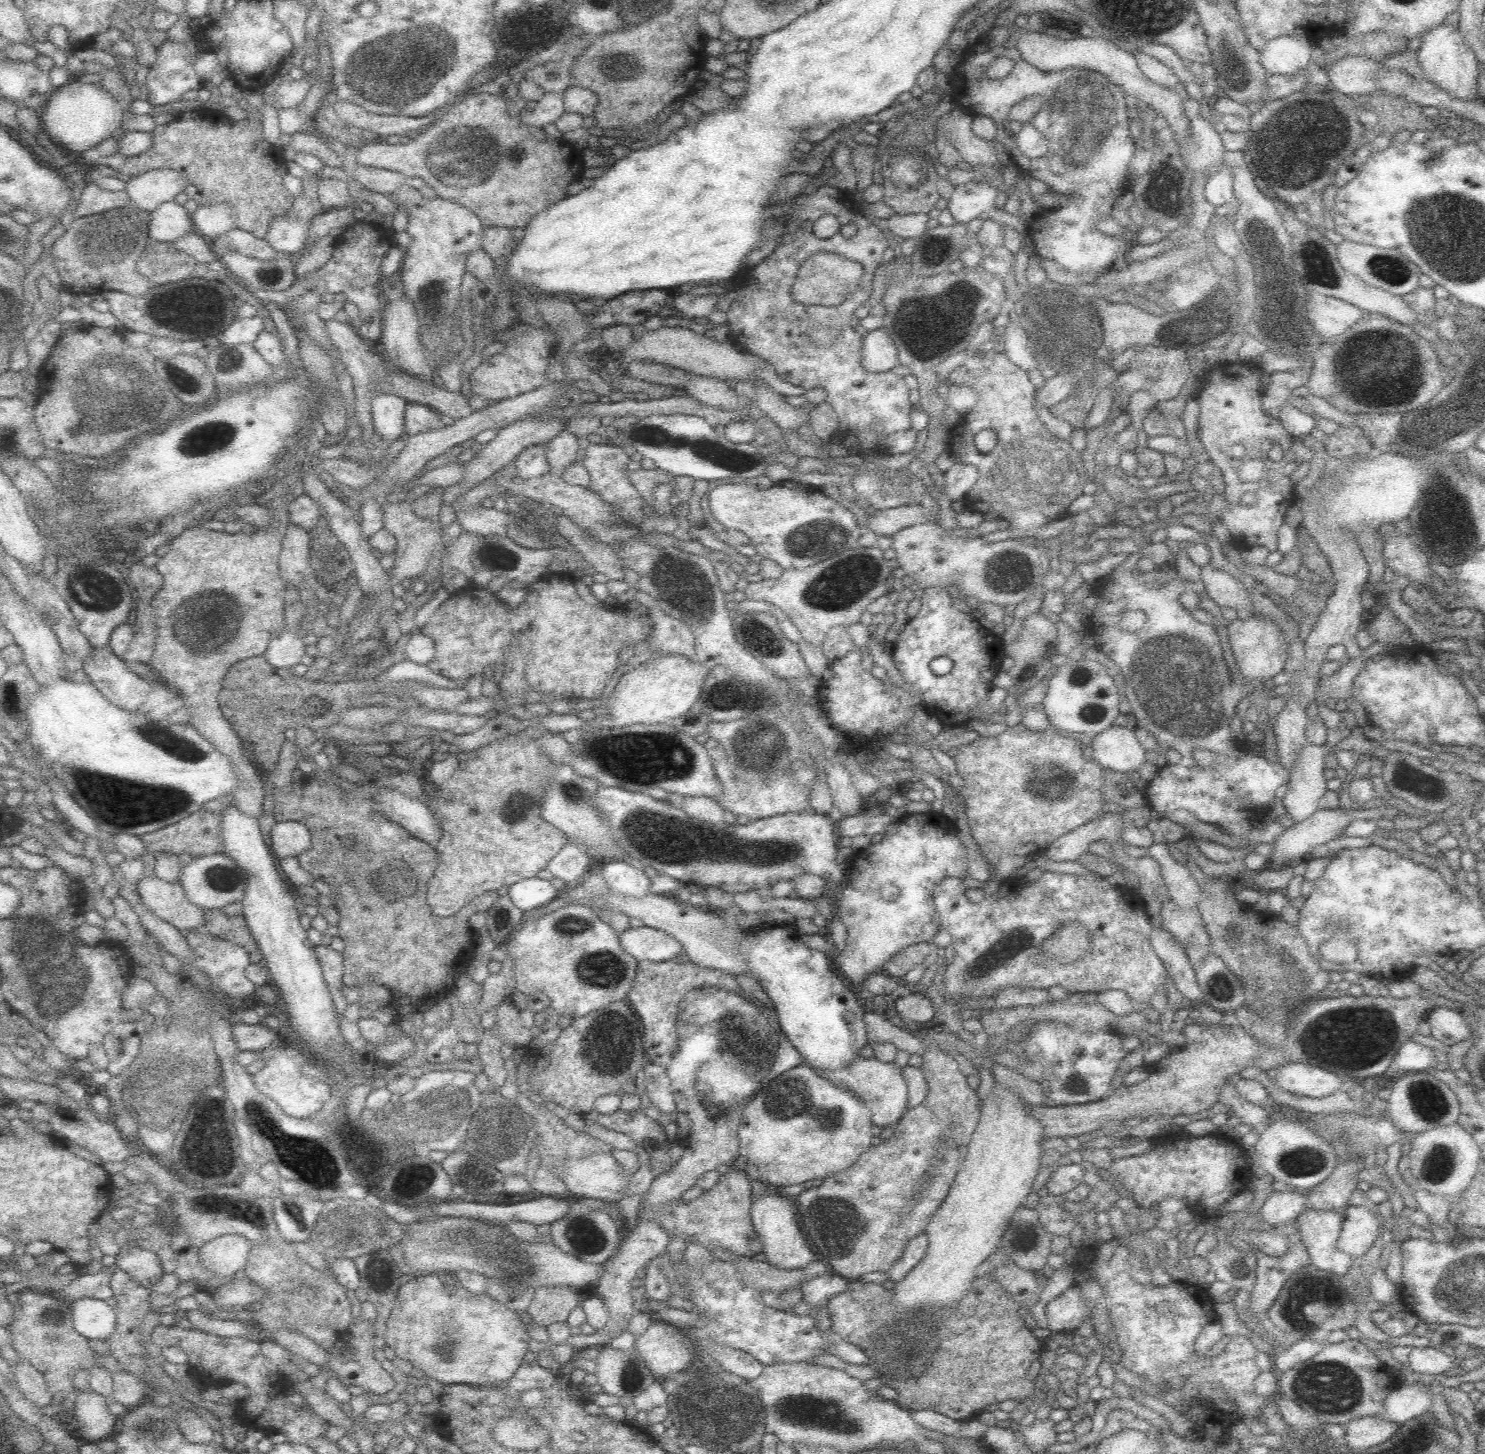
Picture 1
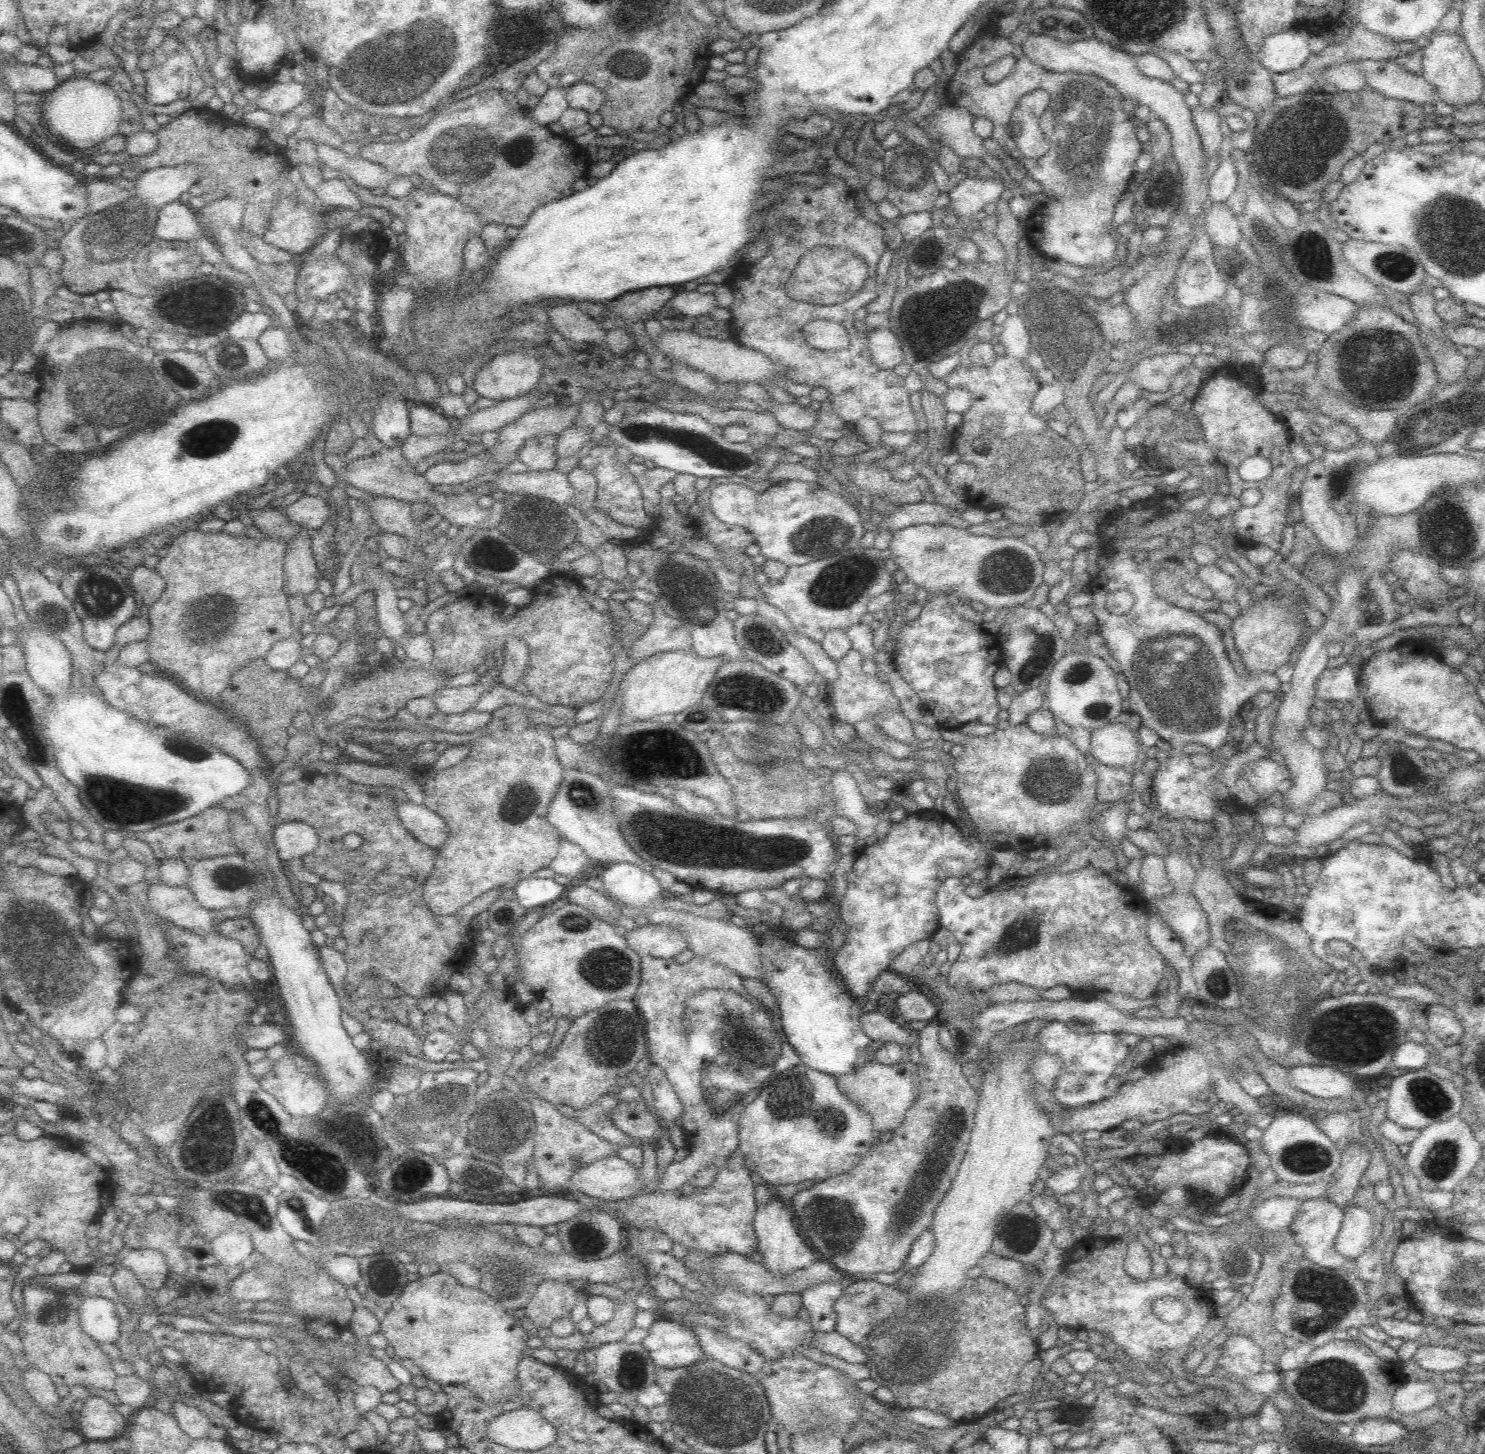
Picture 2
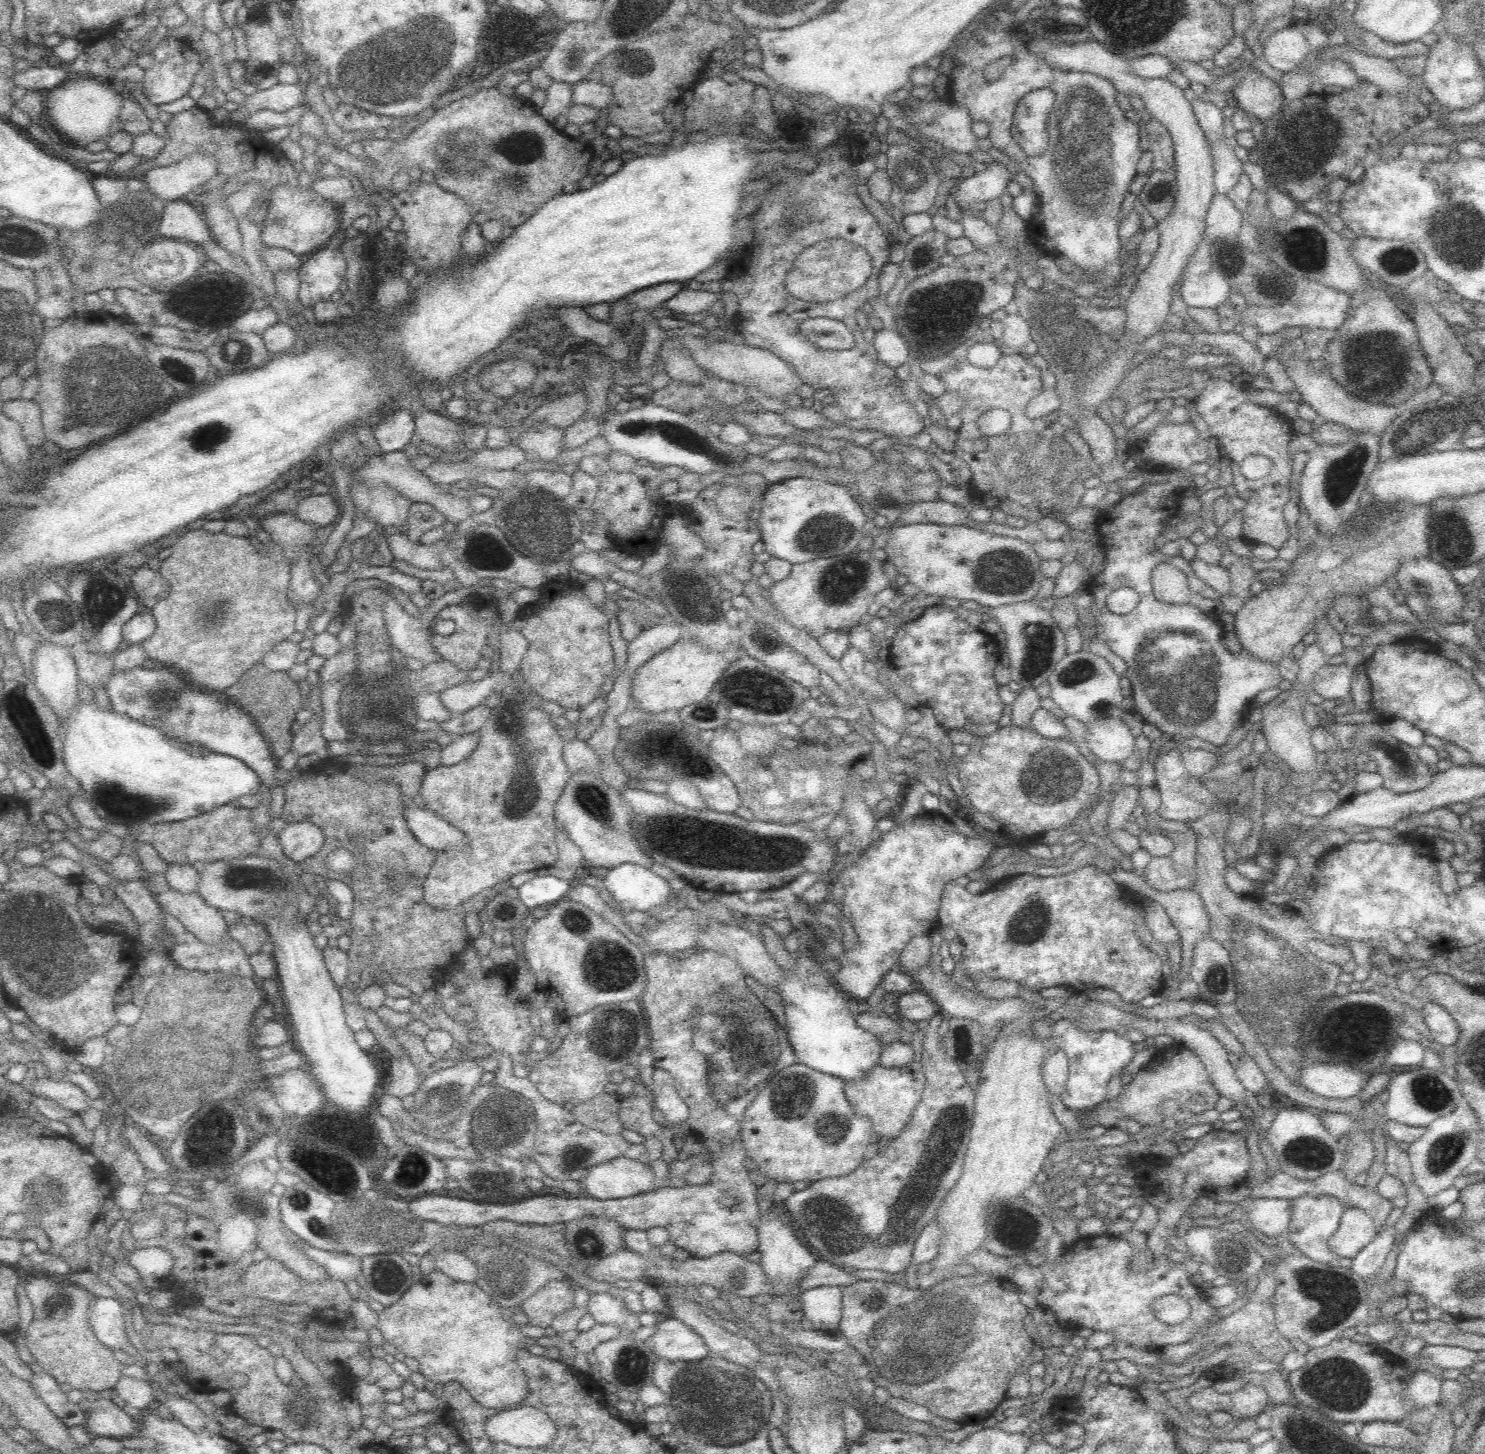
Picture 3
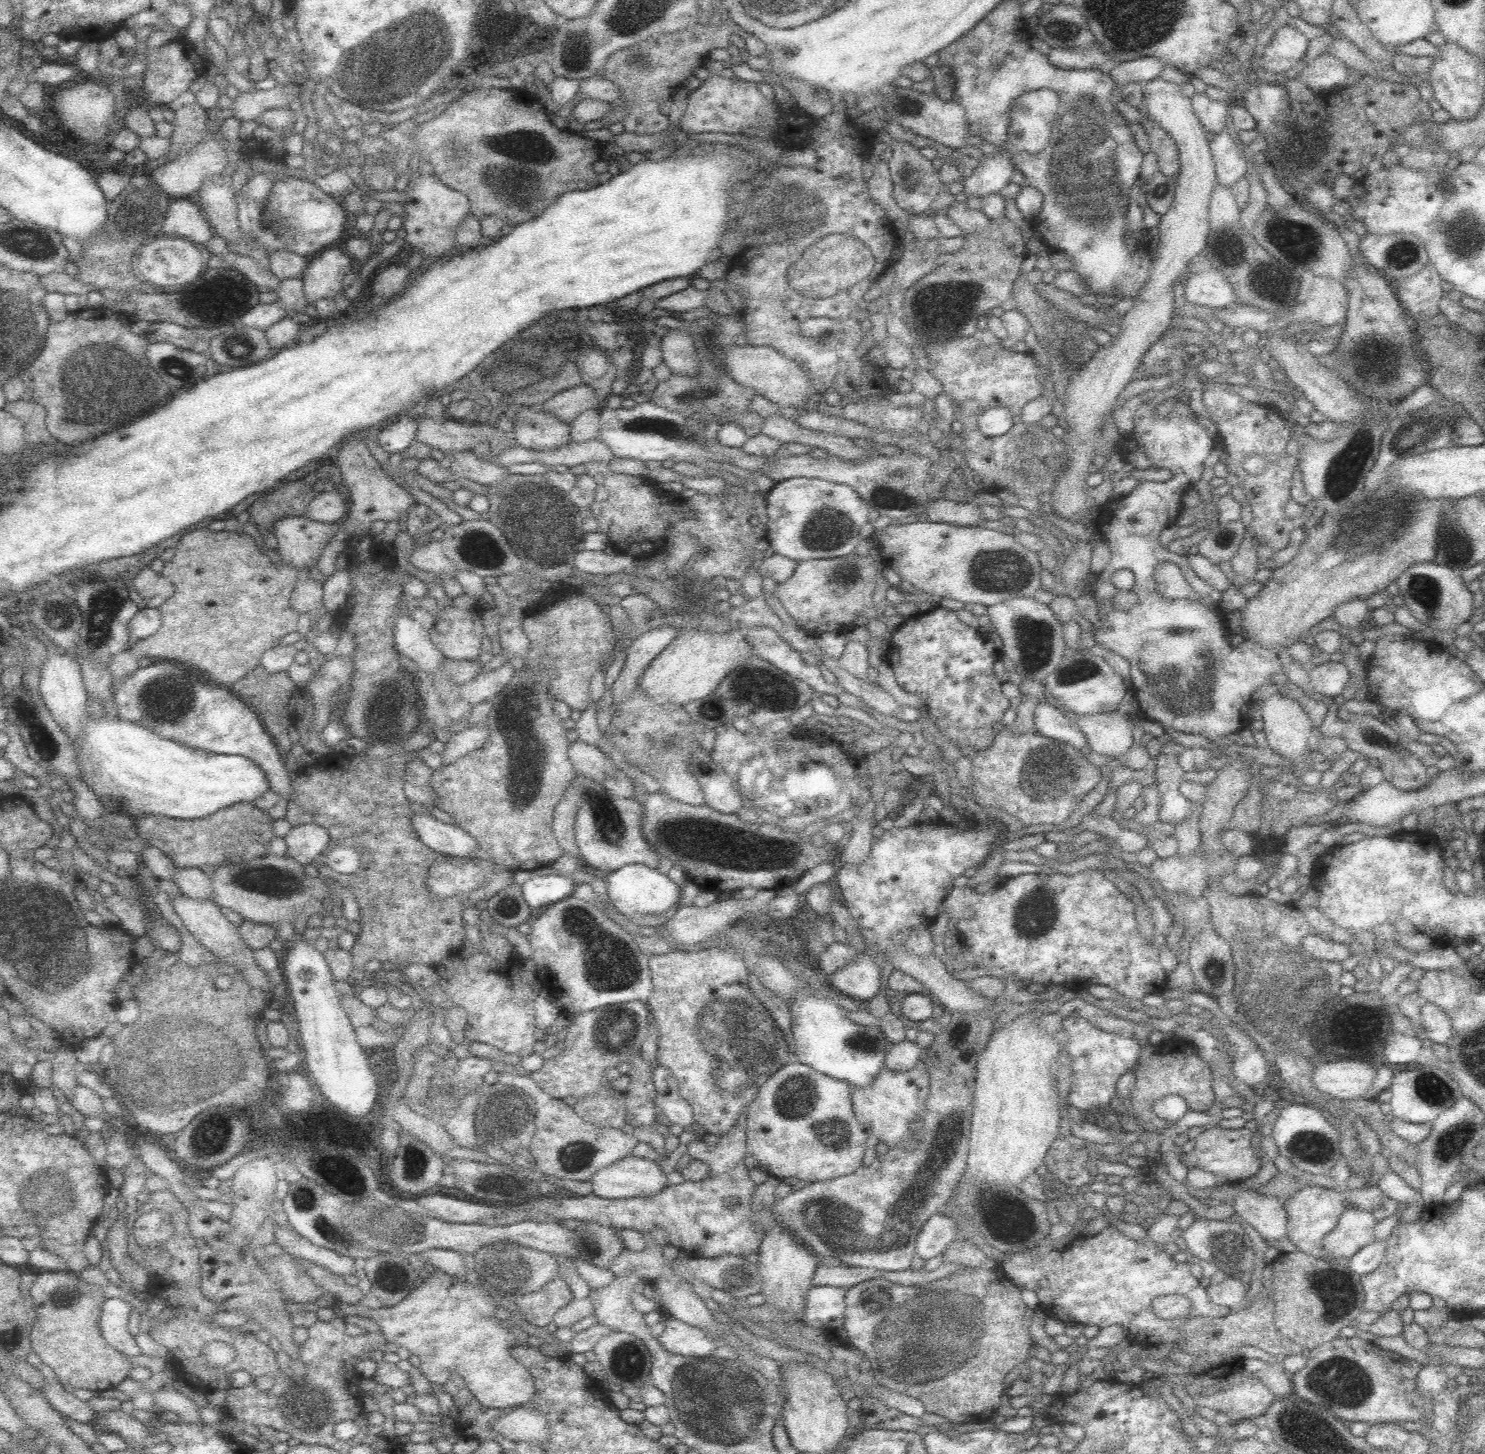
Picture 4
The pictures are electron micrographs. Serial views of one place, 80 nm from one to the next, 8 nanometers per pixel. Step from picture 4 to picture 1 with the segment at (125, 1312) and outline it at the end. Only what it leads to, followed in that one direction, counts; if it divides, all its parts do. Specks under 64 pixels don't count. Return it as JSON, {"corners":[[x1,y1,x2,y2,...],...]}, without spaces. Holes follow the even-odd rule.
{"corners":[[79,1298,72,1302,70,1313,74,1329,84,1338,103,1341,114,1332,116,1313,110,1301]]}

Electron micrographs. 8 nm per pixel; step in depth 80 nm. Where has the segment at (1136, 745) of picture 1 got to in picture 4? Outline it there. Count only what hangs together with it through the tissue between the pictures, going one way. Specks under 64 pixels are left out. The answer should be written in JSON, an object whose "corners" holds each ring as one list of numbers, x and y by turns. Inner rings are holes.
{"corners":[[1119,710,1114,713,1078,716,1076,723,1086,735,1089,749,1107,761,1128,752,1133,745,1134,725,1129,715]]}

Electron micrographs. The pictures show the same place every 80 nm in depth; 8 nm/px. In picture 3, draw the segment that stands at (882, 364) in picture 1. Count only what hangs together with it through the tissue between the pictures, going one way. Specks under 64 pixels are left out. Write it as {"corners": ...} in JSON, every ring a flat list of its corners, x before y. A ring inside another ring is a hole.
{"corners":[[878,327,872,340,878,360,898,368,909,360,910,349,904,337,894,329]]}

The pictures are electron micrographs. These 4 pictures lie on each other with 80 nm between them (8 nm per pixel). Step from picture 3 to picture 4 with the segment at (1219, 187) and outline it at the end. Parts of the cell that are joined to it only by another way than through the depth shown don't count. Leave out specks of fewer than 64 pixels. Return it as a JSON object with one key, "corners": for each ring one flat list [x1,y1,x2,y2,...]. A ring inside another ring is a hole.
{"corners":[[1226,130,1216,134,1209,142,1215,163,1216,182,1232,187,1248,169,1248,160,1242,154,1242,146]]}

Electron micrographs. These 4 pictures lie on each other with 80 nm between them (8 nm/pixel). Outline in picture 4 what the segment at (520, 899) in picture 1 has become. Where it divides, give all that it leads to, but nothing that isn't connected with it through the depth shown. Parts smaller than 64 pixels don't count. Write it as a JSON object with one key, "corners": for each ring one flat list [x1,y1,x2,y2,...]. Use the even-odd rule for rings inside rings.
{"corners":[[544,870,533,874,521,886,521,891,530,908,540,908,572,895,575,887,574,878]]}

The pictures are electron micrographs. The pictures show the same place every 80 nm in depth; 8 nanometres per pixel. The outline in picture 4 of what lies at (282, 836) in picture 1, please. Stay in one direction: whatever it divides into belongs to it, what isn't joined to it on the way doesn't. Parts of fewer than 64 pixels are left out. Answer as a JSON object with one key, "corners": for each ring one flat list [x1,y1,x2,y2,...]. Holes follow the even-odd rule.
{"corners":[[314,823,293,826,283,838,288,847,287,856,302,866,312,864,330,842,328,829]]}

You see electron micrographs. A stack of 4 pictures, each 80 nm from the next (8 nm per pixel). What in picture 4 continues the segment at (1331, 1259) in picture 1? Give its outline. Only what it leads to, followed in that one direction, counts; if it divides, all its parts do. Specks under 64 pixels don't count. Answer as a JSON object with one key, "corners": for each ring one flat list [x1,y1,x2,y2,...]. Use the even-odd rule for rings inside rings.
{"corners":[[1307,1182,1298,1194,1294,1194,1290,1199,1287,1199,1285,1204,1288,1215,1286,1238,1296,1245,1298,1251,1316,1258,1329,1258,1325,1254,1323,1240,1326,1234,1336,1226,1338,1219,1347,1209,1345,1196,1339,1194,1333,1188,1321,1187,1320,1185,1313,1186]]}

